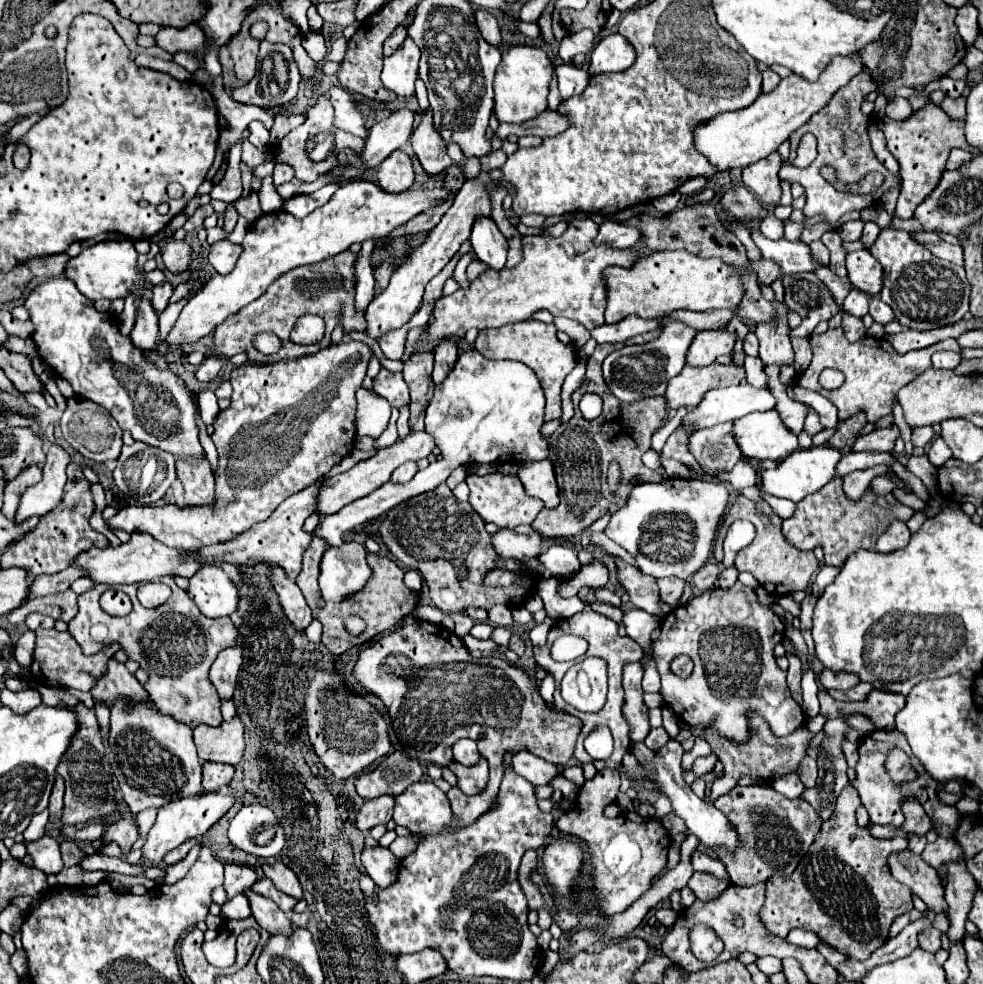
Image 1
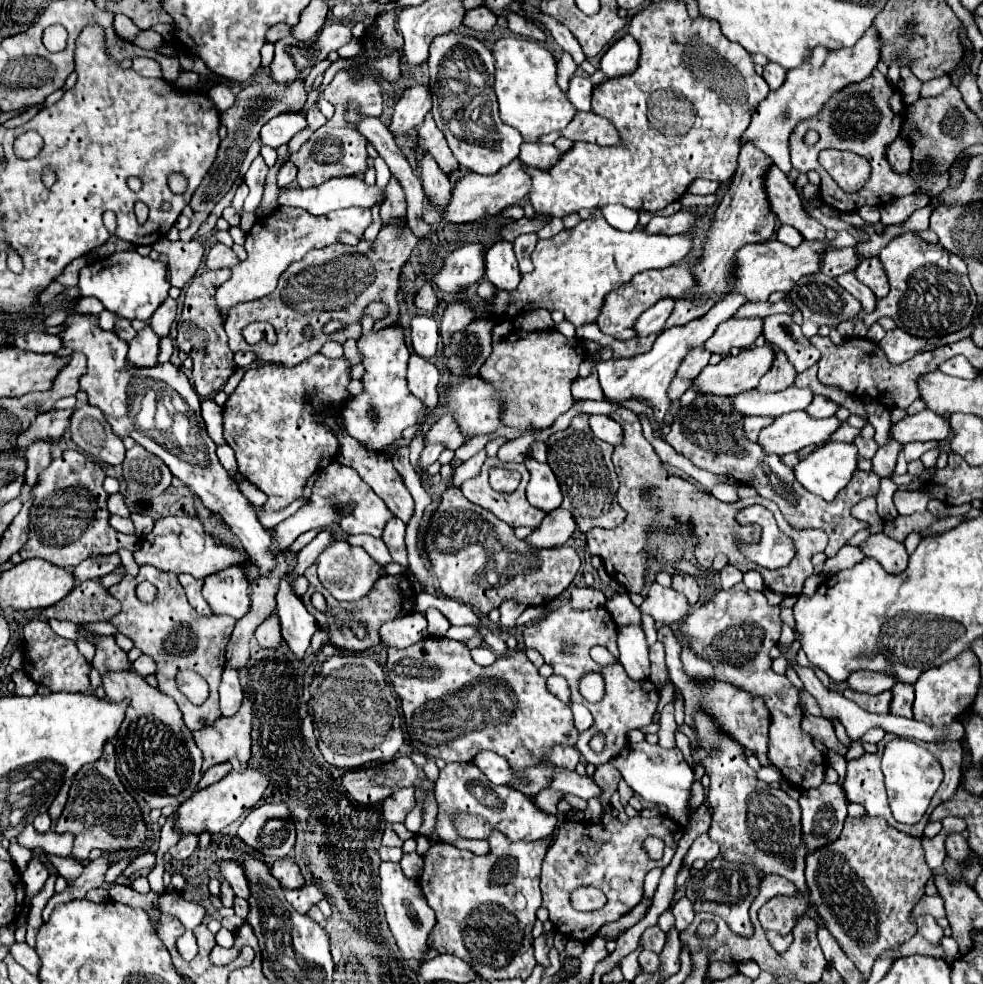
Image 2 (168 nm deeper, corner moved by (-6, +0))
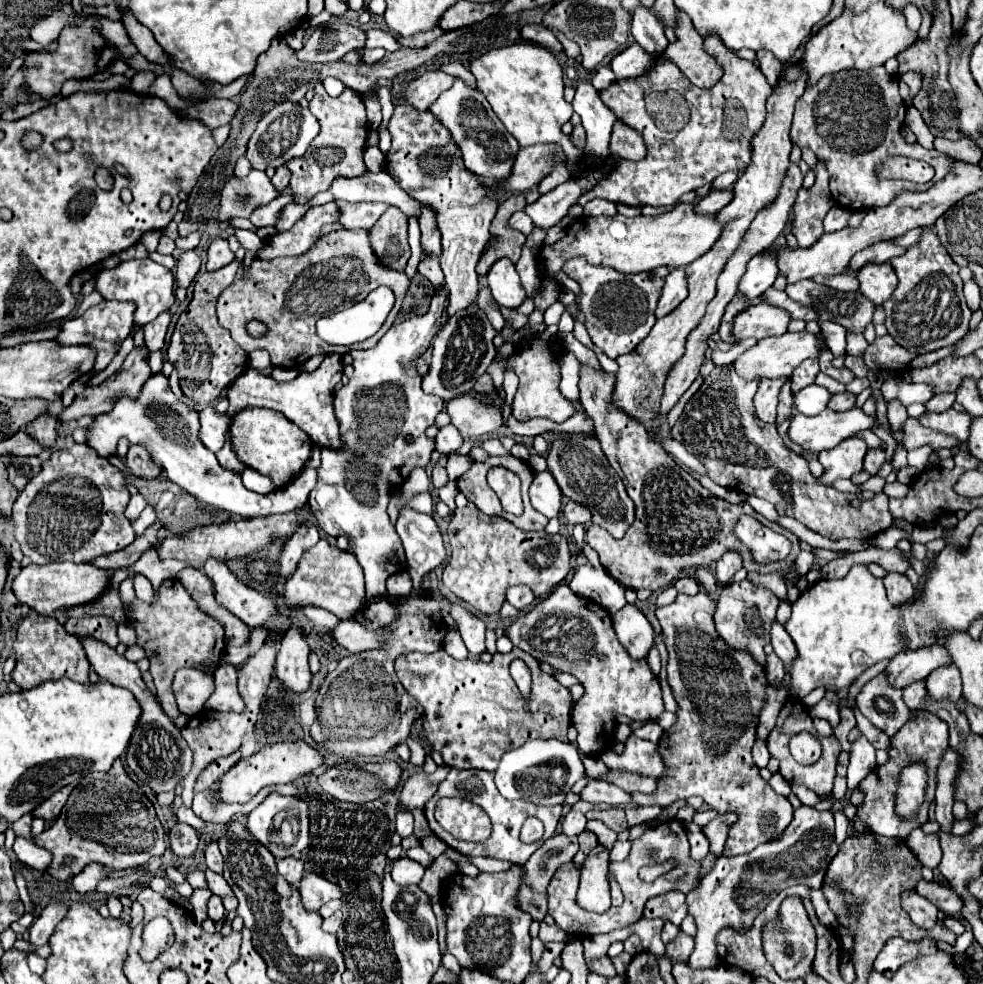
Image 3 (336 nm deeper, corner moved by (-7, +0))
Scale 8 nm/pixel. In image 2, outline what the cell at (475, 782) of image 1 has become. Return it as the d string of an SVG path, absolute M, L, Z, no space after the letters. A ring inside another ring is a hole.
M471 762L447 764L439 772L439 778L437 778L437 784L435 784L435 798L437 798L437 804L439 804L437 822L435 822L439 840L447 842L447 844L451 844L451 846L455 846L459 850L469 850L475 856L489 854L489 844L481 842L481 840L463 840L463 838L459 838L457 842L451 842L451 836L455 834L451 818L449 818L451 812L479 814L487 822L491 822L491 826L495 830L503 832L511 842L533 842L533 840L549 838L553 834L553 830L555 830L555 824L557 824L557 816L539 810L523 794L517 794L515 790L507 790L505 786L491 786L491 782L487 782L485 774Z

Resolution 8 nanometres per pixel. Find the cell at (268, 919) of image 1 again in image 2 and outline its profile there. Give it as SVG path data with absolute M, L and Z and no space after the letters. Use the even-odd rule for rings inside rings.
M221 860L219 862L219 872L225 882L233 888L235 896L247 898L247 880L243 878L243 868L235 860Z

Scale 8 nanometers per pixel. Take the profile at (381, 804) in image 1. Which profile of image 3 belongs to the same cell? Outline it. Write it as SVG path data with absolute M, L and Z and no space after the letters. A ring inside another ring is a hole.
M440 766L434 774L424 774L422 770L412 774L400 792L400 804L404 810L410 812L414 808L424 808L424 804L434 796L436 786L446 778L448 770L450 766Z

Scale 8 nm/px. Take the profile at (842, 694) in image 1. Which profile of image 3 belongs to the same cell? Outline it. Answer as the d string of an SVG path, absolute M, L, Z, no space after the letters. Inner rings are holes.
M882 674L872 678L860 690L856 704L860 712L888 736L894 736L906 724L910 714L910 710L904 706L902 690L890 688Z

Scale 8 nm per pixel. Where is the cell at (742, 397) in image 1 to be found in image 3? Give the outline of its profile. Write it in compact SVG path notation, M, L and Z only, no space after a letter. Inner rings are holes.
M806 386L804 390L800 390L800 394L792 394L792 402L794 402L794 410L806 416L814 416L820 414L826 408L826 402L830 400L830 392L822 386Z

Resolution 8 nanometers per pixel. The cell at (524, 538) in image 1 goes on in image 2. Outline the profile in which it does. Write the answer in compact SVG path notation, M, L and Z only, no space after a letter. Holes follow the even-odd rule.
M559 506L551 512L547 512L541 526L535 528L535 532L525 540L537 548L555 548L555 546L565 544L571 538L571 534L575 532L575 528L577 528L577 524L575 524L573 514L569 510L565 510L563 506Z

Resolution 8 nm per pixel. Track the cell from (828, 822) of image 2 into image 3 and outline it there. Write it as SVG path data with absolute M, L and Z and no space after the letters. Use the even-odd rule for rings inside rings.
M800 806L794 810L794 820L780 836L780 840L760 844L756 850L742 856L720 856L714 868L704 874L698 886L686 894L688 914L694 916L698 932L694 936L694 950L688 958L690 968L714 968L720 964L716 956L716 936L722 928L748 928L758 912L784 888L804 884L820 888L828 862L838 852L834 838L832 810L816 810L814 806Z

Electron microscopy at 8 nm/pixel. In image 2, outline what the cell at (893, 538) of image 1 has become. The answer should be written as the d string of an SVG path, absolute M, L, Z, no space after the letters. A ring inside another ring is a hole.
M883 532L869 536L857 548L867 558L875 558L883 566L883 570L887 570L889 574L899 574L899 572L903 572L907 568L909 554L905 552L905 546L901 542L885 536Z

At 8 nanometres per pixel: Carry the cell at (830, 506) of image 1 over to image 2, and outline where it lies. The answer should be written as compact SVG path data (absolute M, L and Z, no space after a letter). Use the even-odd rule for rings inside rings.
M697 394L697 398L691 404L693 408L687 408L681 412L679 418L671 422L671 432L665 436L665 442L675 448L675 452L689 458L697 468L709 470L713 474L725 474L741 484L753 486L759 496L773 500L785 520L797 528L821 528L827 532L829 543L824 551L828 558L837 554L843 544L855 536L855 532L869 528L867 522L861 522L851 516L851 508L867 498L875 496L879 492L879 476L873 472L861 472L857 470L851 478L851 482L839 490L833 502L825 502L823 498L807 492L795 478L793 468L785 466L777 454L767 454L757 442L751 442L743 432L743 414L739 414L733 406L733 400L729 396L713 396L713 394Z

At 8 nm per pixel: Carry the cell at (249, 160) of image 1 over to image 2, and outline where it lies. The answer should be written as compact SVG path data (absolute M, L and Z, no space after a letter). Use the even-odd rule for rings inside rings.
M257 156L245 174L245 184L249 188L249 196L245 198L243 212L255 212L259 208L268 171L269 167L265 164L265 160L261 156Z

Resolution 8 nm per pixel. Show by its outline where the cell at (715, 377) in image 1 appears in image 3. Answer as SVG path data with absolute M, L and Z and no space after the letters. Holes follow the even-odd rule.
M786 332L782 336L770 336L760 340L756 346L748 348L744 354L740 354L740 358L736 358L732 362L732 368L740 374L740 378L752 380L752 378L780 378L780 376L790 376L792 370L806 358L818 356L818 344L822 342L822 336L814 336L804 332Z

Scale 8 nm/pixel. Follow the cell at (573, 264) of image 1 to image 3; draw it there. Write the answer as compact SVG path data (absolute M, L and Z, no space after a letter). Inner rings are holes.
M676 204L672 212L666 212L658 218L648 216L596 216L596 218L578 218L566 228L566 236L556 244L544 244L540 250L540 268L544 268L544 278L554 278L562 272L564 264L570 258L586 258L592 266L610 266L620 274L638 274L648 272L658 266L680 268L688 266L702 254L712 248L712 242L720 236L722 226L714 216L694 214L694 204Z

